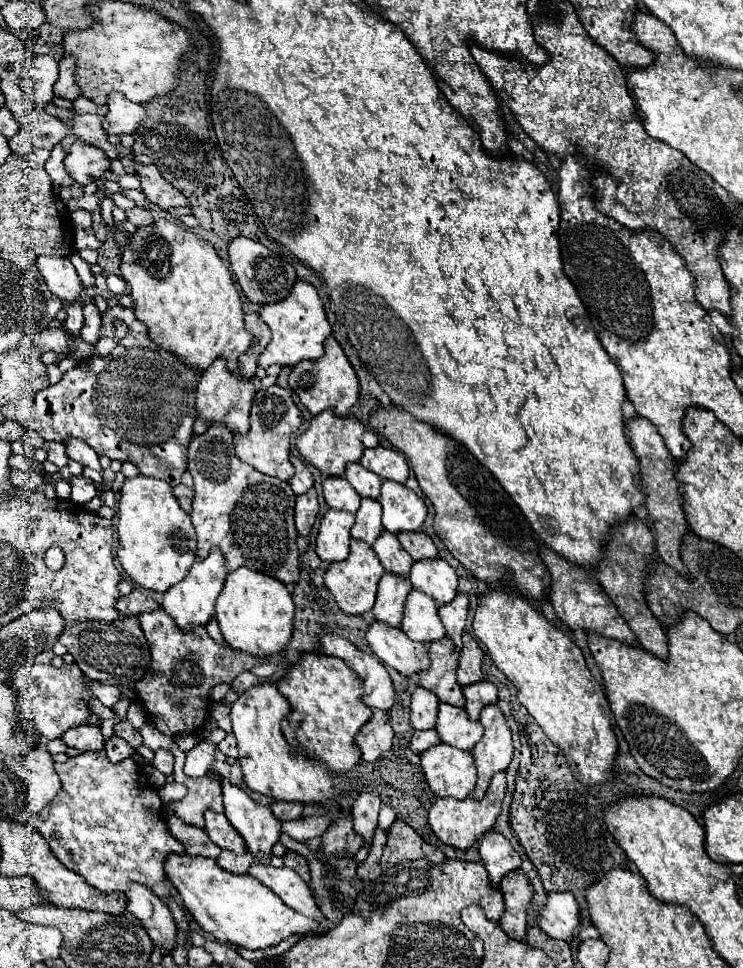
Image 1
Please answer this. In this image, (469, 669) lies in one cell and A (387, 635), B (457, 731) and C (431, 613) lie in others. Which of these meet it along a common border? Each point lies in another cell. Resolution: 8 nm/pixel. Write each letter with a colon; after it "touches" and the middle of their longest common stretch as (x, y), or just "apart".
A: apart
B: apart
C: apart

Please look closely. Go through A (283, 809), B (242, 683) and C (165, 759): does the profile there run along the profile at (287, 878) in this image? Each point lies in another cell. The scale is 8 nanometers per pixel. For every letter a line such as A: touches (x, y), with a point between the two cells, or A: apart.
A: apart
B: apart
C: apart

